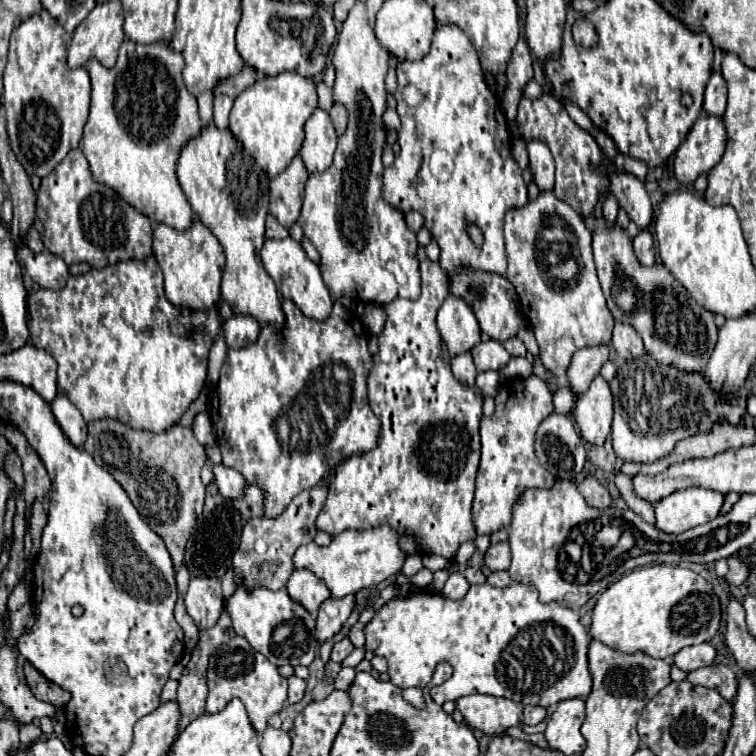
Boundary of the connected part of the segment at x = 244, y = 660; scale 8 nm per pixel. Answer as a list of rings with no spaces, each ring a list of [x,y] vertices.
[[[234,636],[230,642],[222,644],[212,652],[208,664],[208,700],[206,710],[210,714],[220,712],[232,698],[240,698],[248,710],[252,726],[262,734],[266,730],[266,722],[272,714],[280,712],[288,700],[288,682],[282,678],[274,664],[268,662],[260,652],[256,652],[244,636]]]

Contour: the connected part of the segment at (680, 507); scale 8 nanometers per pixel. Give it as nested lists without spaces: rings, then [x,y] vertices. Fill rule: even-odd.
[[[704,488],[680,490],[662,498],[656,508],[656,528],[666,534],[680,534],[718,516],[724,502],[722,494]]]

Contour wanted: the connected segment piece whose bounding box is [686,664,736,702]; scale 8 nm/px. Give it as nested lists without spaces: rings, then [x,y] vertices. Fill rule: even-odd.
[[[714,664],[714,666],[706,666],[694,672],[688,672],[686,680],[692,684],[700,684],[700,686],[716,690],[728,702],[736,694],[736,674],[724,664]]]

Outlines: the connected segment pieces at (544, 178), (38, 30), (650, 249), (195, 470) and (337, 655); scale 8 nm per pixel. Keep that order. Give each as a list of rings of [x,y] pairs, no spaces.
[[[526,140],[526,150],[530,156],[530,170],[540,192],[552,190],[554,186],[554,158],[548,146],[540,140]]]
[[[46,10],[22,22],[10,36],[8,64],[4,70],[2,104],[6,110],[10,148],[16,154],[18,162],[24,166],[28,176],[36,174],[38,178],[46,178],[68,156],[70,150],[78,148],[82,140],[82,130],[88,120],[88,106],[90,106],[90,78],[84,68],[70,68],[66,64],[70,40],[72,36],[64,32],[64,28]]]
[[[642,230],[636,238],[634,238],[634,252],[638,256],[638,260],[644,266],[652,266],[656,262],[656,250],[654,250],[654,240],[652,234]]]
[[[102,418],[88,422],[88,440],[84,450],[88,450],[96,464],[108,470],[126,490],[140,516],[166,542],[174,568],[178,570],[186,542],[202,514],[206,488],[200,480],[200,470],[206,464],[206,452],[204,446],[196,442],[192,430],[182,424],[174,424],[162,434],[152,434],[134,430],[112,418]]]
[[[344,638],[342,642],[338,642],[338,644],[332,648],[332,656],[330,656],[330,660],[332,660],[332,662],[342,662],[352,650],[354,650],[352,642],[350,642],[348,638]]]

